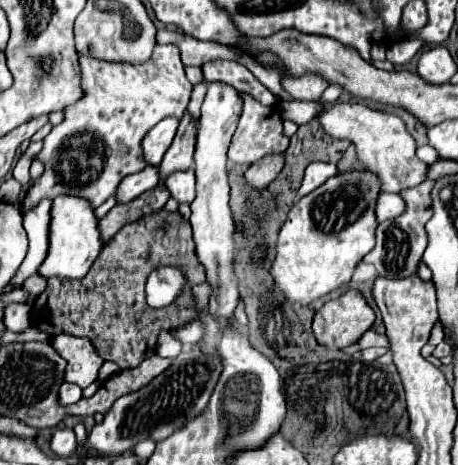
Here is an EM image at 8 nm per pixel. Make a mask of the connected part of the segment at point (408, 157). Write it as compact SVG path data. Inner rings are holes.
M332 103L328 111L322 111L318 115L318 119L322 119L320 123L328 135L336 139L348 139L356 145L358 161L364 169L372 171L378 177L382 191L398 193L424 181L428 165L416 157L416 143L398 115L382 113L362 103Z

